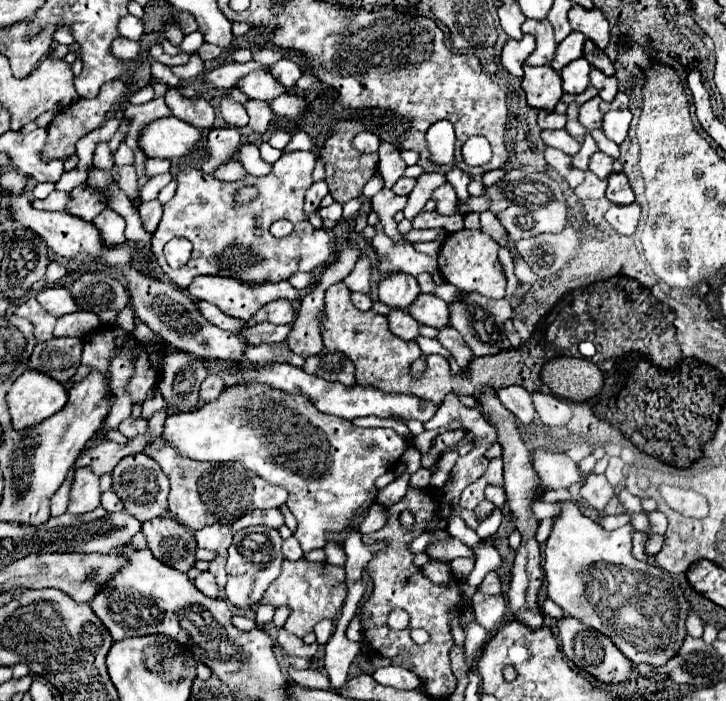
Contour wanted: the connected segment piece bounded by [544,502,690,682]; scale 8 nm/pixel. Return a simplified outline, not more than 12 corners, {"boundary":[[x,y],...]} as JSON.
{"boundary":[[562,502],[544,548],[546,590],[640,670],[678,654],[690,602]]}

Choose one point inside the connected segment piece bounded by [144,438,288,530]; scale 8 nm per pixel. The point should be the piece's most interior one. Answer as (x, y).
(202, 493)

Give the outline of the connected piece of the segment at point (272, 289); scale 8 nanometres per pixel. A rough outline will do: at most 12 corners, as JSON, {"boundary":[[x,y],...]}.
{"boundary":[[198,276],[186,288],[224,314],[250,320],[264,304],[296,300],[290,282],[246,286]]}

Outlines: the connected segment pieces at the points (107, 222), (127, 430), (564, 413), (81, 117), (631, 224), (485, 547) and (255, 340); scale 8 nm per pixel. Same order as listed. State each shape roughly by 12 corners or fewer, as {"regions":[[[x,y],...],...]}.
{"regions":[[[104,208],[92,224],[106,246],[124,238],[124,218]],[[128,416],[118,426],[126,438],[146,432],[144,418]],[[534,392],[534,408],[546,426],[566,426],[570,404]],[[120,80],[80,98],[50,122],[42,156],[72,156],[128,94]],[[612,206],[606,220],[618,234],[630,236],[640,220],[640,206]],[[490,544],[476,550],[476,566],[468,584],[478,587],[500,566],[500,554]],[[250,322],[240,336],[250,346],[284,342],[290,326]]]}

